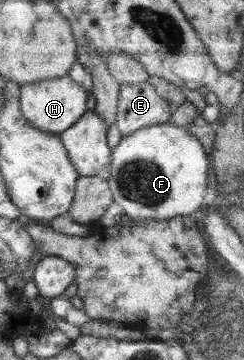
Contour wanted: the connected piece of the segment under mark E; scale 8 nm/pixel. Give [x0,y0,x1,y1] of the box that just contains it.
[116,82,174,136]

